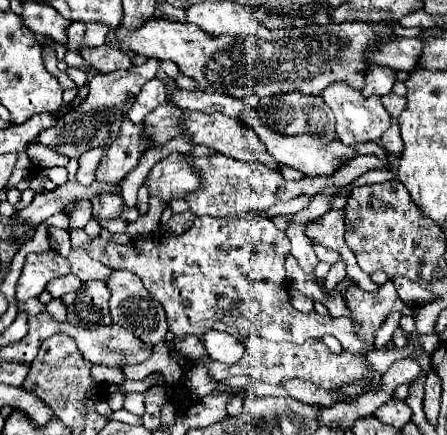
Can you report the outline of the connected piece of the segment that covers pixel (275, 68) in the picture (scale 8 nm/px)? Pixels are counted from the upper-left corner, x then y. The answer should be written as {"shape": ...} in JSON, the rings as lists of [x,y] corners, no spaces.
{"shape":[[[149,19],[141,29],[129,31],[119,27],[117,43],[121,49],[153,57],[169,59],[177,63],[179,71],[191,77],[201,91],[225,93],[237,99],[245,99],[255,93],[257,97],[281,95],[289,91],[301,91],[307,95],[321,95],[331,83],[345,81],[353,89],[363,87],[363,71],[367,67],[365,51],[373,49],[379,39],[393,39],[391,25],[373,23],[331,23],[331,25],[307,25],[295,29],[267,31],[259,27],[255,35],[249,37],[209,37],[201,27],[189,23],[177,23],[167,19]]]}

